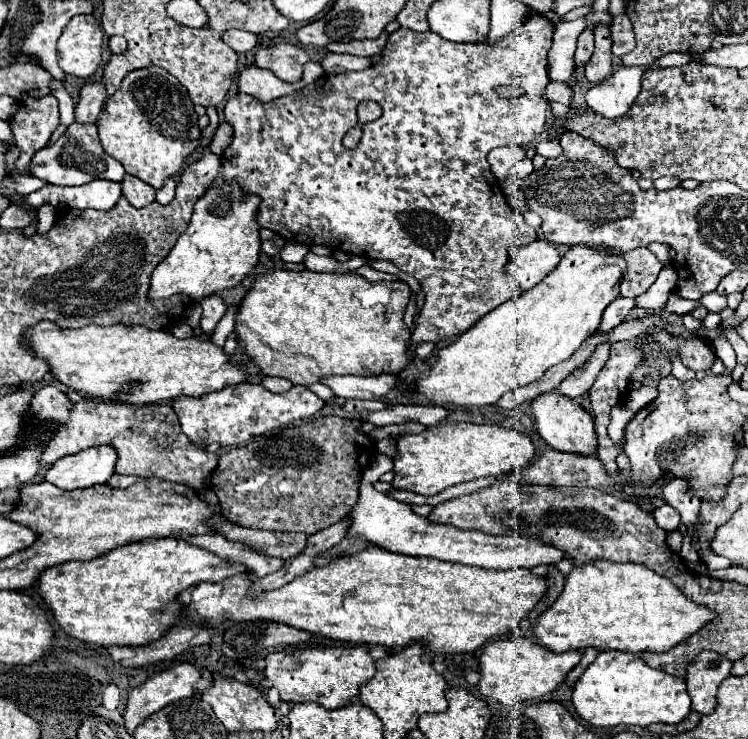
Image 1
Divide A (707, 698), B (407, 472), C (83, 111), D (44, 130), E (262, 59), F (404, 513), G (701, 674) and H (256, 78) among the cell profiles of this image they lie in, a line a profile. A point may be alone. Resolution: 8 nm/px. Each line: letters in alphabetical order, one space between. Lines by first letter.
A G
B
C
D
E
F
H

